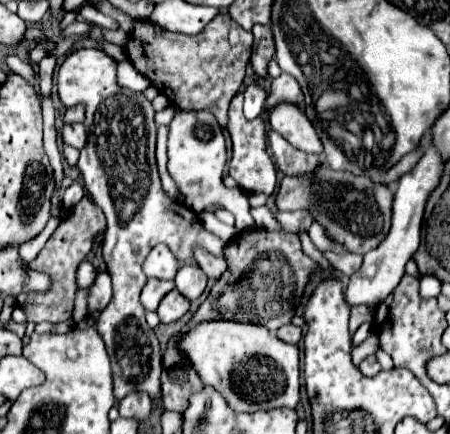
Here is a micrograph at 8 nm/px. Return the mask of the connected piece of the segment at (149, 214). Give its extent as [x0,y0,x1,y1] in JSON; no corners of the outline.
[58,47,226,405]

